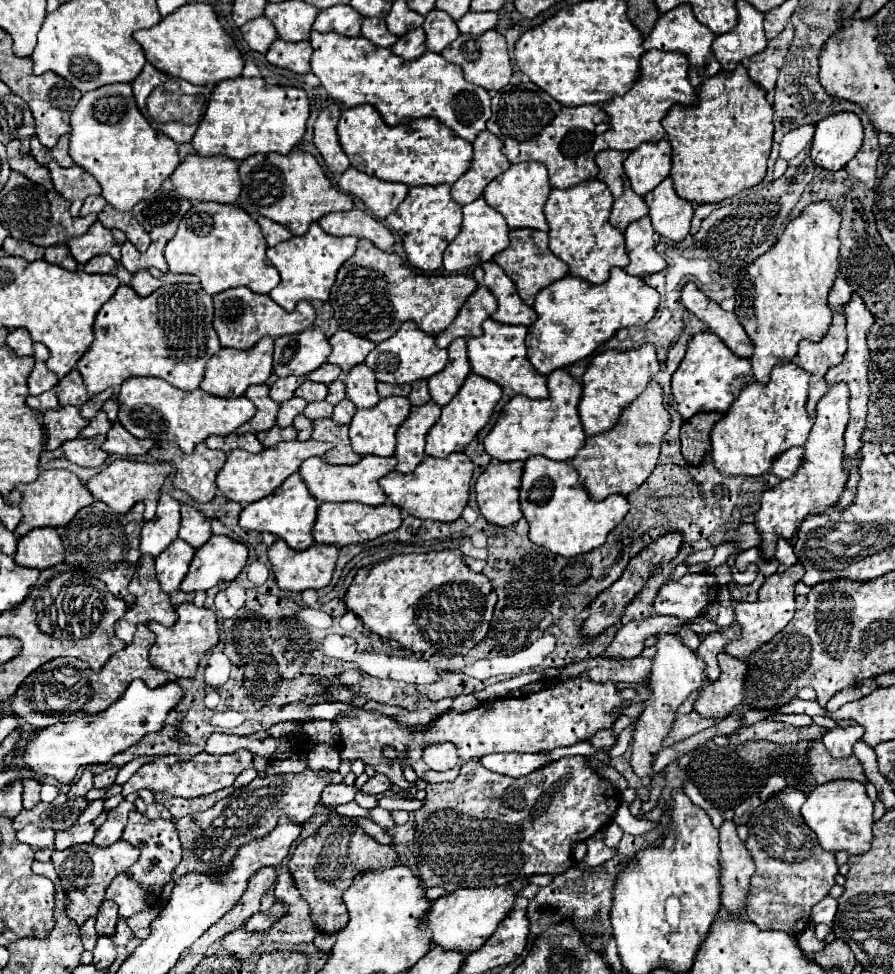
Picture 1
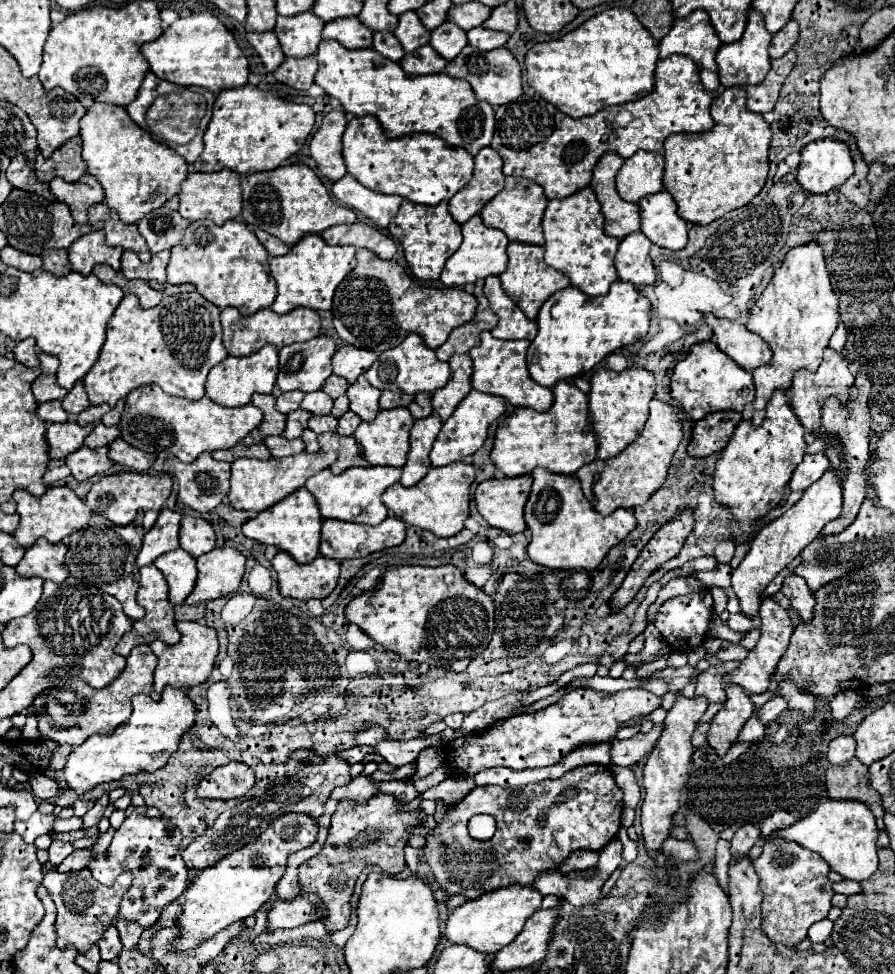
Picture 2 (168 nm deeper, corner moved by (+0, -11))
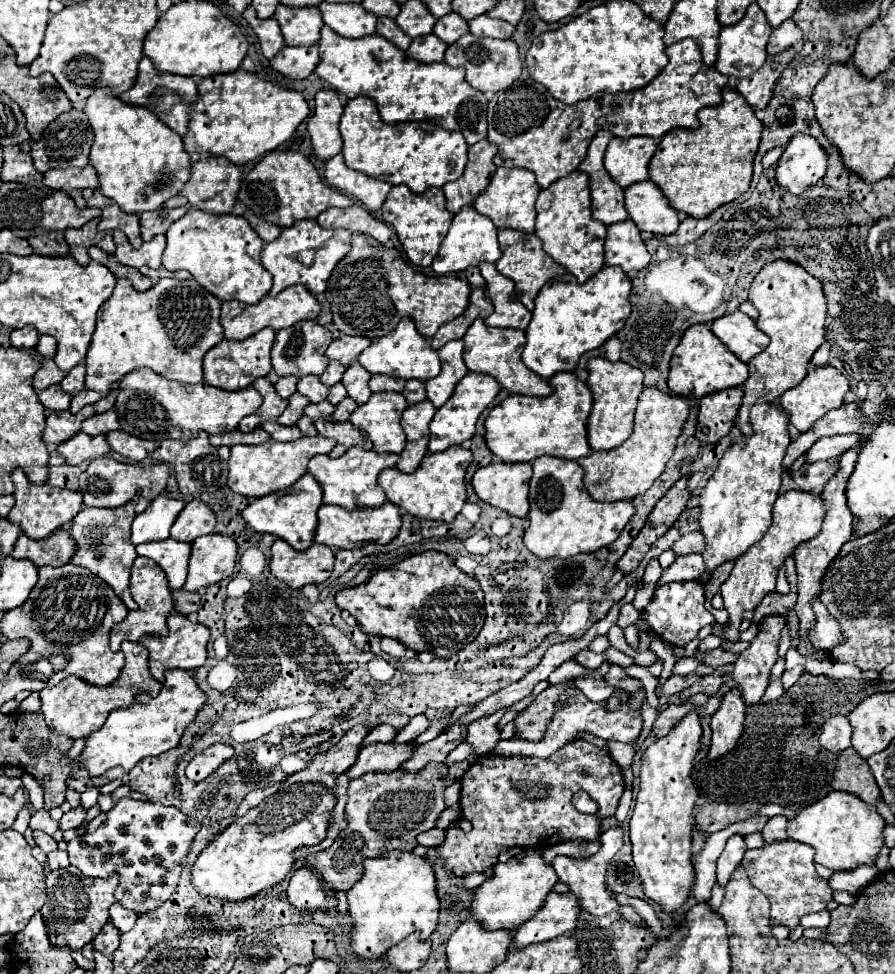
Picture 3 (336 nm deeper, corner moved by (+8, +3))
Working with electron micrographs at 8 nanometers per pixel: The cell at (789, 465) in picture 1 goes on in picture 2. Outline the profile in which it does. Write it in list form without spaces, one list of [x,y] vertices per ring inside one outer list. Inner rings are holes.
[[[818,452],[818,454],[806,454],[804,460],[796,466],[792,480],[790,480],[790,490],[806,490],[808,486],[812,486],[826,470],[828,470],[830,462],[826,458],[826,454]]]

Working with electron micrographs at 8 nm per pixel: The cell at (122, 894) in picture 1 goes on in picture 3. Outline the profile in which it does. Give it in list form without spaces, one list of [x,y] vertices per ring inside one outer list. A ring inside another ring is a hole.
[[[122,798],[106,814],[104,826],[68,842],[70,864],[74,864],[84,876],[92,878],[106,879],[110,872],[118,872],[120,884],[114,898],[124,904],[124,908],[142,914],[158,908],[174,894],[186,862],[186,852],[198,830],[200,822],[182,814],[174,806]]]

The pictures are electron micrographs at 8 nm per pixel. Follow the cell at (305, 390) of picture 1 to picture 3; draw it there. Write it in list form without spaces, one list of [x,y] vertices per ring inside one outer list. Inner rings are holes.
[[[304,376],[298,380],[298,392],[304,394],[310,402],[322,402],[328,394],[328,388],[320,382],[318,376]]]

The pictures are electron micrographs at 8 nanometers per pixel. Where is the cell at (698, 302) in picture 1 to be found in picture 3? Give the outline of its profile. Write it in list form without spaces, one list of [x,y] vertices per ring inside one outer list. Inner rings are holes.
[[[732,312],[716,318],[712,322],[712,332],[722,340],[730,352],[734,352],[742,362],[766,350],[770,338],[756,328],[754,320],[742,312]]]

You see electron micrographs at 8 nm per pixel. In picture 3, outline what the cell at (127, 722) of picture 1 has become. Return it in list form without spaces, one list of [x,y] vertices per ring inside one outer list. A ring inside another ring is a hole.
[[[168,670],[162,690],[156,698],[148,692],[138,694],[132,706],[110,712],[106,724],[100,730],[92,732],[92,736],[86,736],[86,744],[78,762],[84,770],[88,770],[90,776],[100,776],[114,766],[132,770],[142,758],[160,756],[166,750],[174,748],[180,742],[184,728],[194,720],[204,702],[206,694],[196,686],[192,672]]]

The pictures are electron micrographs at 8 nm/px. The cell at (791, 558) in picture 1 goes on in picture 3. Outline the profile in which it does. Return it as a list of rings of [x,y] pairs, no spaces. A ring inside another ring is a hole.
[[[814,598],[812,610],[816,614],[816,620],[814,620],[814,626],[808,630],[808,638],[810,638],[810,642],[818,654],[828,656],[828,650],[834,644],[840,644],[840,638],[842,638],[840,626],[836,620],[832,620],[828,610],[824,610],[824,606],[818,598]]]

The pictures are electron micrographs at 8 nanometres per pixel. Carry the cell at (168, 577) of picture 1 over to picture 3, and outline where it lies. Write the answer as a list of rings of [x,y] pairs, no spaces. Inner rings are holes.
[[[166,538],[160,542],[140,544],[140,546],[136,546],[136,552],[140,556],[152,558],[166,572],[170,590],[184,586],[186,574],[188,574],[188,560],[190,560],[188,542],[178,542],[178,540]]]

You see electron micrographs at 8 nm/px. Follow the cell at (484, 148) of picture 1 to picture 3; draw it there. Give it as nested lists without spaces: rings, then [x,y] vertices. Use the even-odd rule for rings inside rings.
[[[480,140],[474,146],[468,148],[468,164],[464,174],[442,186],[446,196],[446,208],[448,212],[456,214],[462,206],[472,204],[474,198],[488,186],[496,166],[492,162],[498,148],[490,144],[488,140]]]

